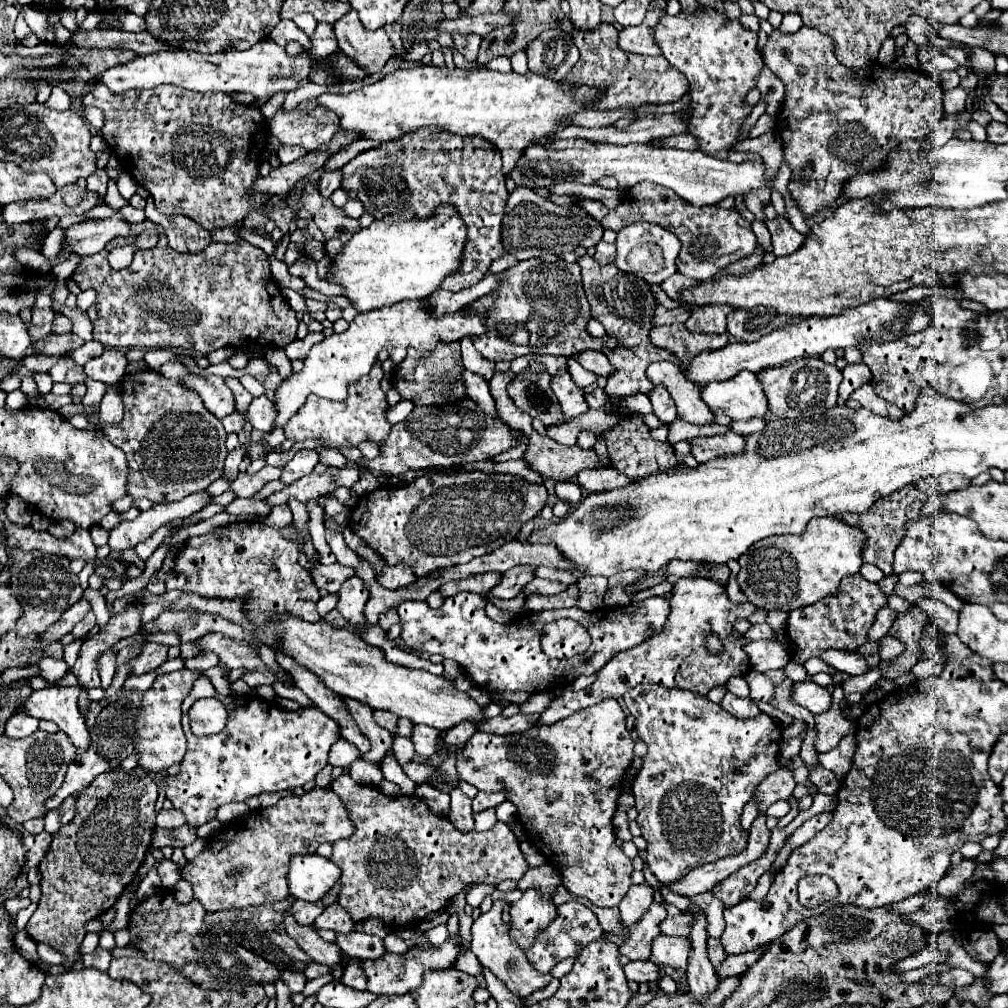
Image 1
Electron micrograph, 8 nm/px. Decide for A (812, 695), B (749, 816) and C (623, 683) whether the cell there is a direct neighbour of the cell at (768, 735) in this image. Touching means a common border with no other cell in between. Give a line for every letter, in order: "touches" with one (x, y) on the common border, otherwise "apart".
A: apart
B: touches (741, 814)
C: touches (665, 687)

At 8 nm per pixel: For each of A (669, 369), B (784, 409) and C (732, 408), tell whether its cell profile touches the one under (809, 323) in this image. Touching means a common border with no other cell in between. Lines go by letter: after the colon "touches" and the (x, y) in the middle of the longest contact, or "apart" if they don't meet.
A: touches (689, 380)
B: touches (788, 363)
C: touches (728, 378)

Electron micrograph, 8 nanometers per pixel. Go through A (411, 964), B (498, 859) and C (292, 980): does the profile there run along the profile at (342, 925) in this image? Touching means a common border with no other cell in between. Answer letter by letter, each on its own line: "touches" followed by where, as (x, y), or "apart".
A: apart
B: touches (347, 911)
C: apart

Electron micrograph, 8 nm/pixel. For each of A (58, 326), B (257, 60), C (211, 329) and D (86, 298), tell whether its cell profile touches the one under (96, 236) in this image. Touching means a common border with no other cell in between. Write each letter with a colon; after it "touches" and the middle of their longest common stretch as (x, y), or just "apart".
A: apart
B: apart
C: touches (106, 245)
D: apart

